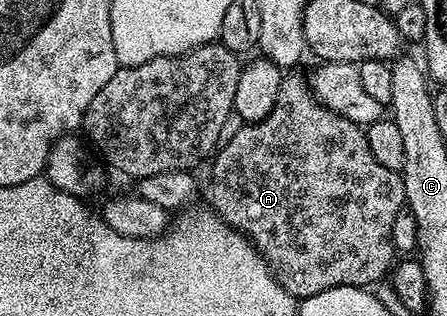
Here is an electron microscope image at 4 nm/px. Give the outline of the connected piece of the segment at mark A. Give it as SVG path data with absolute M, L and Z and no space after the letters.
M289 71L284 74L281 78L281 86L279 87L279 95L275 99L275 107L269 114L264 117L261 121L255 121L252 123L242 124L240 127L242 129L237 129L229 137L229 142L222 144L220 148L216 150L215 156L212 158L213 170L209 173L209 201L208 204L211 206L214 213L217 216L223 218L227 224L232 227L232 229L237 229L241 233L245 234L246 237L252 241L254 247L256 247L259 252L261 252L261 258L267 262L269 269L275 275L275 279L291 296L298 299L304 299L310 297L311 295L319 295L319 291L327 291L331 287L339 287L340 285L359 285L362 287L373 287L378 284L381 280L380 277L390 272L395 264L395 250L393 247L393 240L391 239L391 226L395 223L395 215L399 215L401 209L406 208L405 203L405 181L402 179L400 172L396 169L388 169L383 167L383 163L378 163L375 159L375 155L371 155L371 147L367 147L367 135L365 134L365 129L362 126L351 123L351 119L343 119L335 111L331 111L327 106L321 104L313 95L312 89L309 87L308 80L303 76L300 77L299 74L293 73L297 71Z

